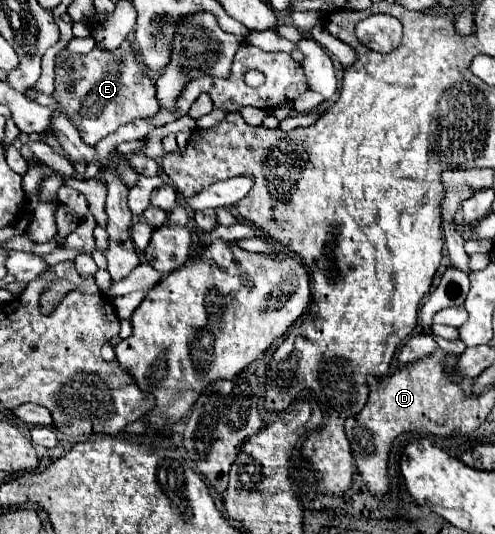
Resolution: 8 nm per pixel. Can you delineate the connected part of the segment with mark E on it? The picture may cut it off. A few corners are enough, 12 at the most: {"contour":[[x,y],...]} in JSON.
{"contour":[[128,41],[64,49],[52,97],[84,143],[150,119],[156,85]]}

